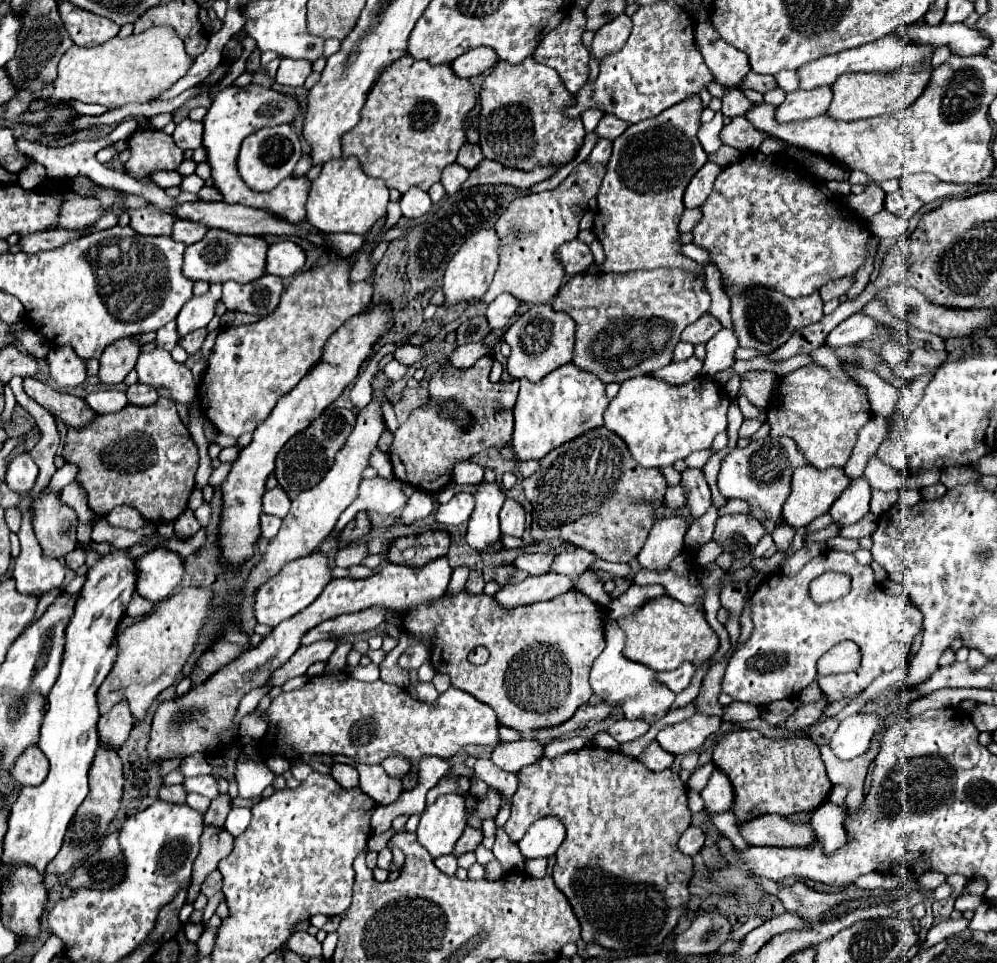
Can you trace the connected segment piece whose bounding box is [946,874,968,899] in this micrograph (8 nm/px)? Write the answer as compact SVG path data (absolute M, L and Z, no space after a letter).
M954 874L946 878L946 882L952 886L951 898L957 899L960 896L961 891L964 889L964 886L967 884L968 880L960 874Z

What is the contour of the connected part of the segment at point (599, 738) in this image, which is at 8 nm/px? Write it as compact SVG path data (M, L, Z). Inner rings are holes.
M606 731L597 733L593 740L595 740L598 747L608 751L617 751L620 746Z

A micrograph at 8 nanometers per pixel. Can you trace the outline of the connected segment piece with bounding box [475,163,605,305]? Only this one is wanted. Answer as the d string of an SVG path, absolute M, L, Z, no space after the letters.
M577 165L571 175L553 191L543 191L515 199L507 211L499 217L495 231L501 237L499 269L491 281L491 287L475 303L491 303L501 293L511 293L521 303L549 303L563 283L563 267L555 261L553 253L565 241L571 241L579 233L579 221L587 208L587 201L597 195L605 167Z

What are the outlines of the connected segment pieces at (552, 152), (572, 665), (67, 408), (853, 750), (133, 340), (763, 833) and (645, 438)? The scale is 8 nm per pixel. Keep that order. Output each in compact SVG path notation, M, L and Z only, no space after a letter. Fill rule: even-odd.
M533 57L519 65L497 63L493 73L483 79L479 103L483 111L479 135L485 159L501 165L531 171L537 165L567 165L577 155L585 131L581 119L565 119L563 111L573 105L573 95L561 85L555 69L539 65Z
M459 591L459 593L445 593L443 597L435 599L435 601L427 601L423 605L417 605L415 609L411 609L411 613L403 613L403 629L415 637L429 637L431 641L431 665L437 673L447 673L451 677L451 685L455 689L461 689L465 693L471 693L475 699L479 699L481 703L487 703L489 707L495 709L497 713L497 719L501 725L505 727L511 727L523 735L531 735L531 731L535 729L545 729L545 727L551 727L551 725L561 725L561 721L567 721L575 715L575 709L579 709L579 705L587 703L589 697L593 695L591 691L591 685L589 685L589 671L591 671L591 665L593 661L597 659L597 655L605 649L605 639L603 639L603 625L601 625L601 617L603 617L603 609L599 609L599 605L595 605L587 595L583 595L581 591L569 591L565 595L559 595L555 599L549 599L549 601L539 601L539 603L531 603L531 605L521 605L521 607L515 607L515 609L503 609L499 607L499 603L481 593L481 595L473 595L473 593L467 593L467 591ZM477 645L483 645L489 649L489 661L485 665L471 665L467 655L473 647Z
M33 377L23 379L23 389L41 407L45 407L47 411L55 411L59 421L67 427L83 427L83 425L91 423L93 417L97 415L87 407L87 403L83 399L73 397L69 393L59 393L59 391L51 389L49 385L35 381Z
M851 715L843 719L837 727L837 733L831 737L829 747L839 759L853 759L863 755L869 749L871 737L875 729L879 727L881 717L879 715Z
M139 335L123 337L123 339L111 343L99 359L99 363L101 363L99 379L107 385L121 383L127 377L127 373L135 367L135 361L139 357L139 347L141 347Z
M763 815L739 825L747 845L755 847L809 847L817 841L809 823L789 823L783 815Z
M647 375L623 381L615 399L605 409L605 427L619 435L633 459L643 467L665 467L693 451L707 449L727 429L729 395L709 377L695 377L683 385L667 385Z

